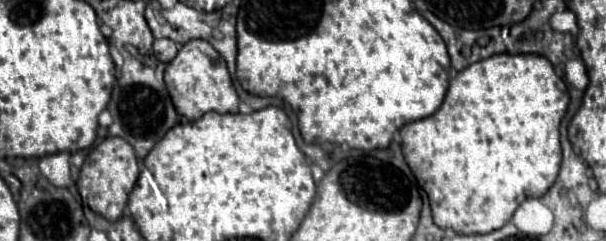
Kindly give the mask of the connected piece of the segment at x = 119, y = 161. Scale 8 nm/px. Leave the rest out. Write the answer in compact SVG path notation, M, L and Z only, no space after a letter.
M106 137L84 159L84 165L80 169L80 177L78 177L76 185L82 195L82 201L94 213L106 217L108 221L118 221L124 215L124 207L126 207L132 187L136 185L138 173L140 173L140 167L138 167L136 153L134 153L132 145L128 145L128 141L124 141L120 137Z

